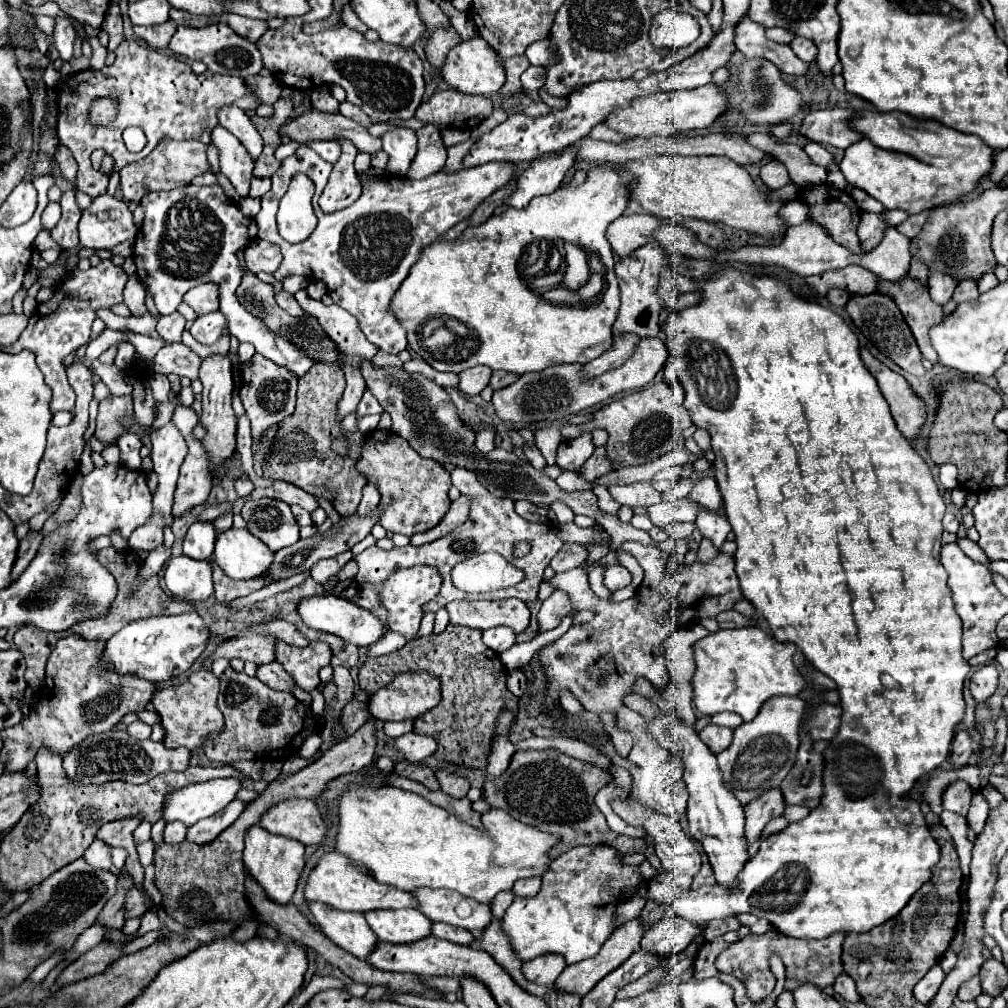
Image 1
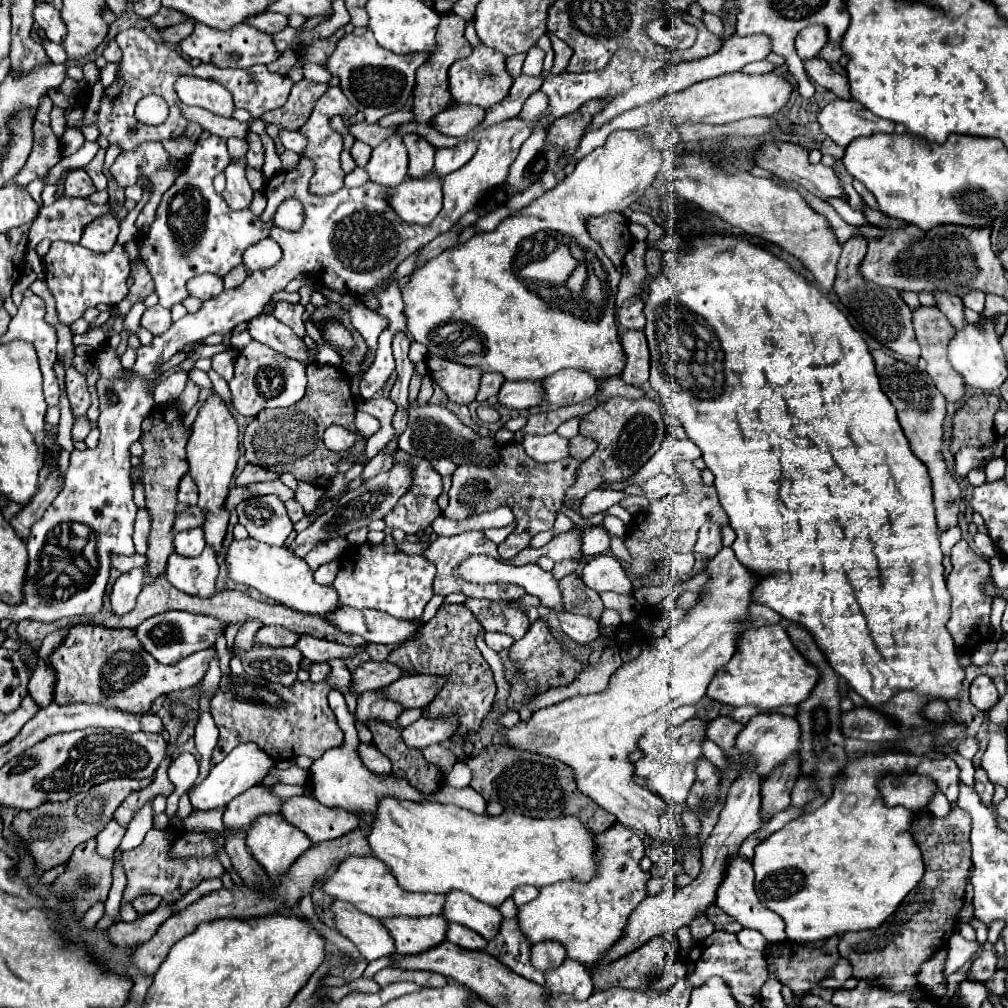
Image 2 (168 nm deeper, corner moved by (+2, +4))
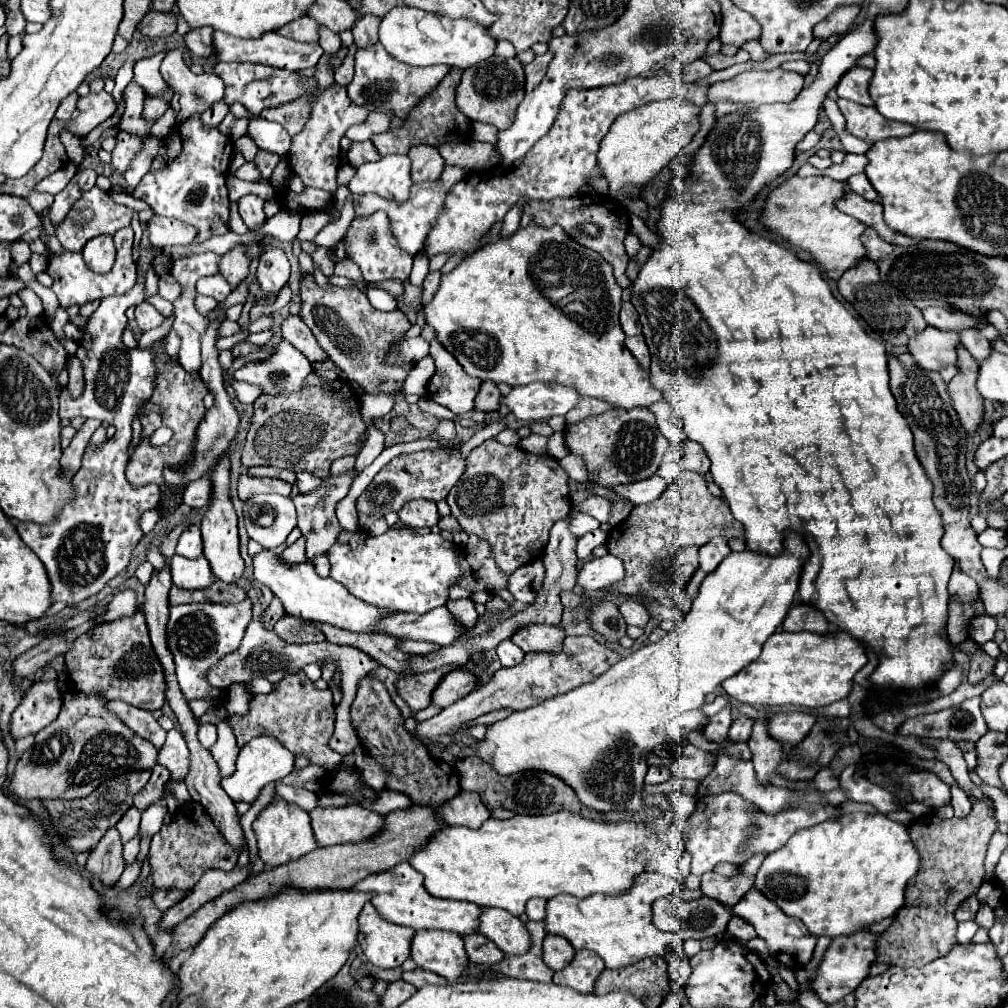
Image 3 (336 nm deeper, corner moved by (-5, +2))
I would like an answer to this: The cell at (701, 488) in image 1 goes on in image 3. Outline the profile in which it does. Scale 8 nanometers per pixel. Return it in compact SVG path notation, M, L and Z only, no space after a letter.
M653 475L649 479L643 479L643 481L637 481L637 483L627 483L627 485L615 485L611 487L613 493L633 501L635 505L641 505L641 503L651 503L655 501L663 489L667 489L667 481L661 479L659 475Z

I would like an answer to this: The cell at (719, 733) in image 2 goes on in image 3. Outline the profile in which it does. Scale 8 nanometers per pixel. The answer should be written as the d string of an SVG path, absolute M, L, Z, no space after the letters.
M737 717L729 729L729 739L735 743L747 741L751 735L751 727L753 727L753 719L749 717Z

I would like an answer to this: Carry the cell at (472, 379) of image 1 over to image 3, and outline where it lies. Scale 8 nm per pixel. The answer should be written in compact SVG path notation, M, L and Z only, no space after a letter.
M433 339L429 355L435 359L435 375L431 377L427 385L427 395L435 403L451 409L455 415L465 415L473 411L473 399L475 393L481 387L479 379L467 377L463 373L463 367L443 349L443 345Z

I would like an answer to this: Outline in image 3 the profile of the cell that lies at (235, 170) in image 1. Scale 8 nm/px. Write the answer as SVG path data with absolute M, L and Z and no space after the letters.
M245 195L239 199L239 215L249 231L257 229L259 225L265 223L267 217L265 217L263 205L265 205L265 201L259 199L257 195Z

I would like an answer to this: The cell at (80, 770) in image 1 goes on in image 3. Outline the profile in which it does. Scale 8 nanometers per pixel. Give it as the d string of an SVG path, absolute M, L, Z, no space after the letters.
M65 693L63 709L55 723L47 729L41 729L35 735L35 743L21 755L15 767L15 775L9 783L9 791L21 799L81 799L91 795L99 783L117 777L121 773L129 773L135 769L153 769L157 759L157 749L137 737L113 711L105 707L105 699L101 693Z

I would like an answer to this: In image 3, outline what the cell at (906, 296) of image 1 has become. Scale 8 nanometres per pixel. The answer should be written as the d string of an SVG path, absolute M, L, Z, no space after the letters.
M959 345L959 373L947 383L947 391L951 395L951 405L959 415L961 425L967 429L969 435L977 433L979 425L983 423L983 397L977 391L977 377L979 365L971 357L963 345Z

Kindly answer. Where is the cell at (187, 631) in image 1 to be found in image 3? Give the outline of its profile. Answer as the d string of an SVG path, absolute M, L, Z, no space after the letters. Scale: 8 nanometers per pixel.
M247 597L241 603L221 605L221 603L187 603L171 607L171 621L167 625L167 641L175 655L177 679L189 701L193 699L219 699L225 695L223 689L209 685L207 673L219 663L221 657L239 649L245 629L251 621L253 599Z

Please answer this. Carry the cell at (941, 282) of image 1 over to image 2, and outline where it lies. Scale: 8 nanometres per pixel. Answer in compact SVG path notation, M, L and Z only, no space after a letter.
M936 291L934 299L936 299L936 307L948 317L948 321L954 327L962 327L966 323L964 313L962 313L964 305L962 305L962 299L958 295L952 295L948 291Z

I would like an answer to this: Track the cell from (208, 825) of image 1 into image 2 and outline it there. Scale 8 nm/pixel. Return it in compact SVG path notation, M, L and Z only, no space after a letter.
M254 785L242 795L234 797L224 811L224 827L244 827L252 823L258 815L264 813L278 813L282 799L268 791L264 785Z

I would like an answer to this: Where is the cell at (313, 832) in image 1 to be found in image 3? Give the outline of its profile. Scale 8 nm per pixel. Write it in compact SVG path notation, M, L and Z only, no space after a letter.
M361 805L317 807L309 815L321 847L369 841L379 835L385 825L383 815Z

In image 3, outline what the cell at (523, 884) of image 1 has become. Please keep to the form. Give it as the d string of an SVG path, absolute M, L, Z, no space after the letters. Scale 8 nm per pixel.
M531 899L529 903L527 903L527 917L531 919L531 921L543 921L545 919L545 901L539 901L539 899Z

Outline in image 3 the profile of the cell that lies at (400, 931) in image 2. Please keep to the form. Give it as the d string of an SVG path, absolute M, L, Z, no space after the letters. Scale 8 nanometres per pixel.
M419 931L413 937L411 959L427 971L445 977L449 983L459 981L469 967L469 955L463 947L463 939L457 933L447 931Z

